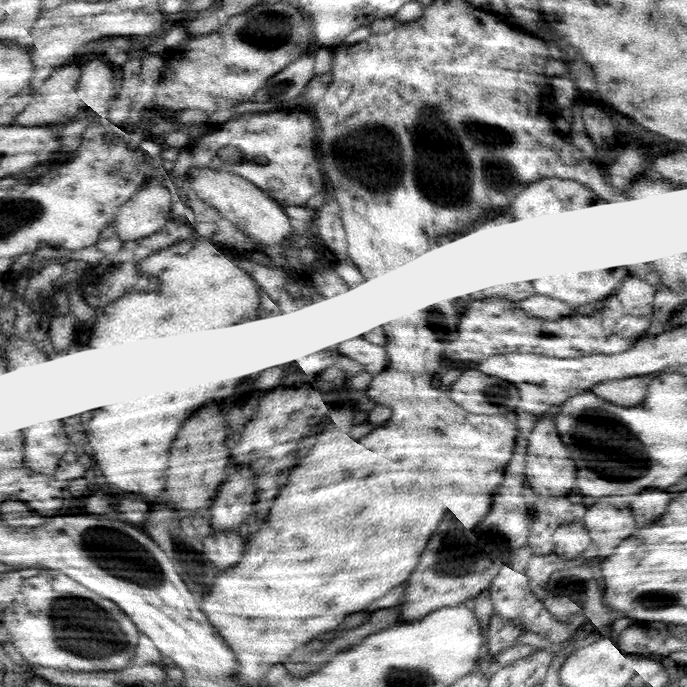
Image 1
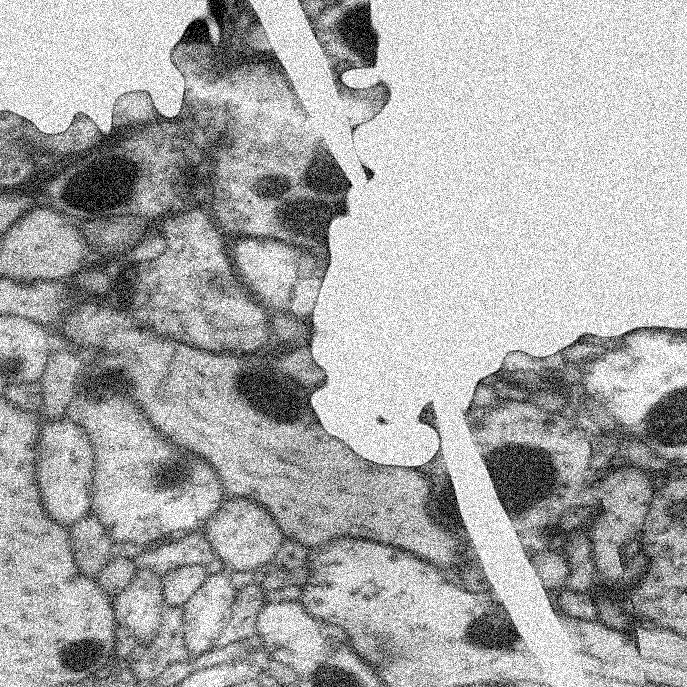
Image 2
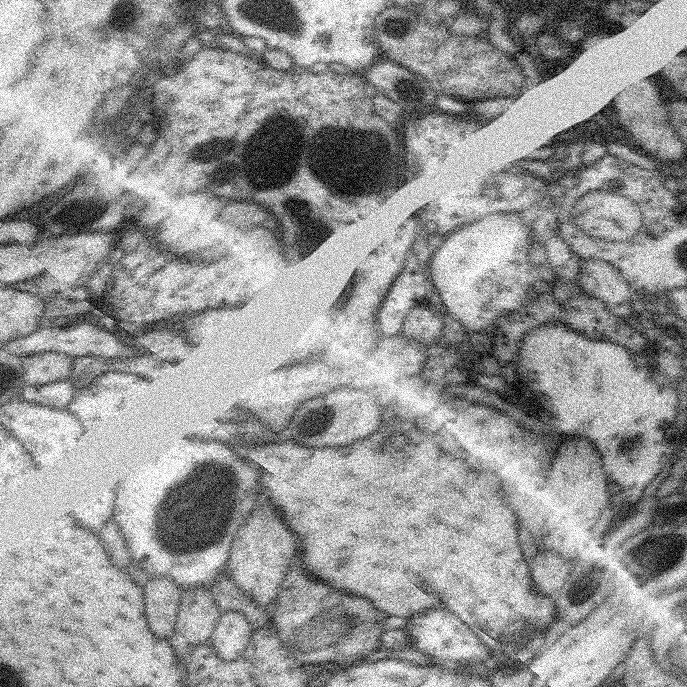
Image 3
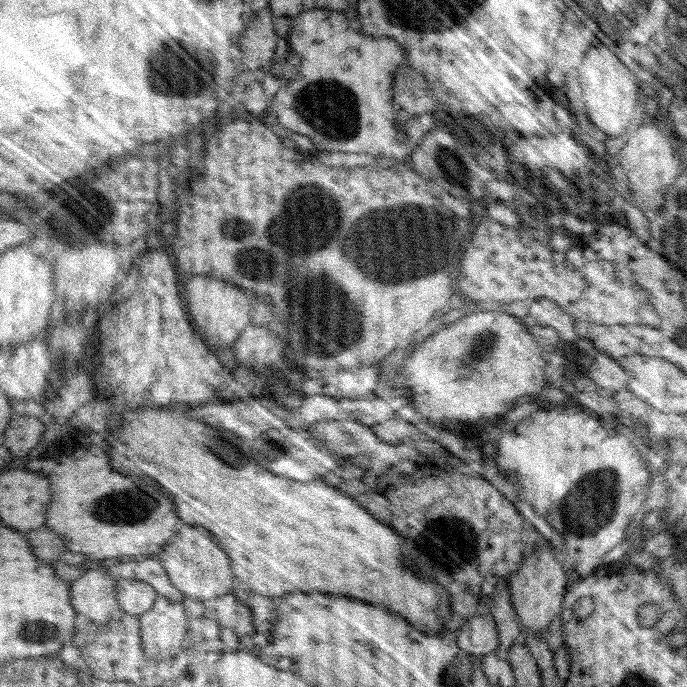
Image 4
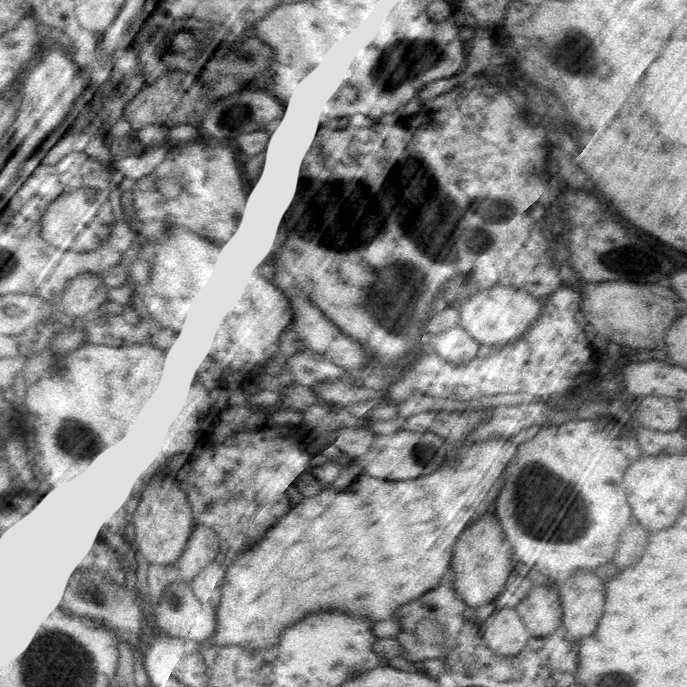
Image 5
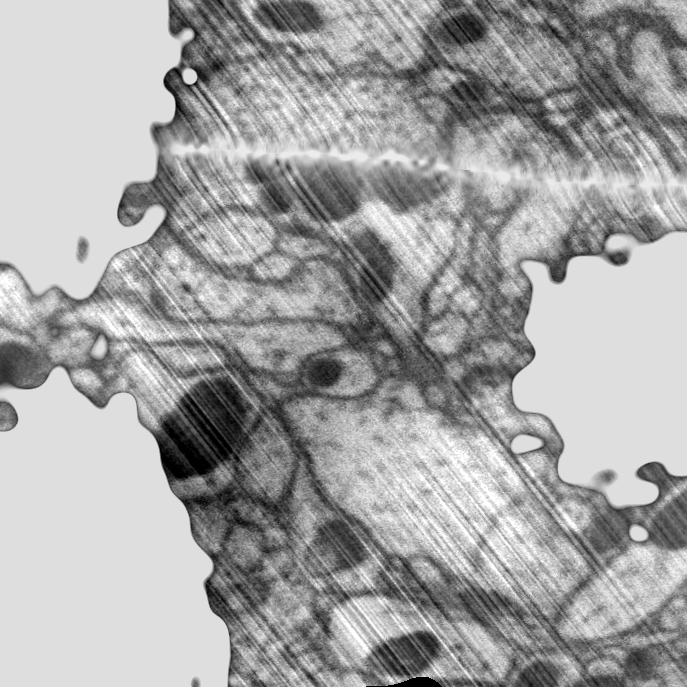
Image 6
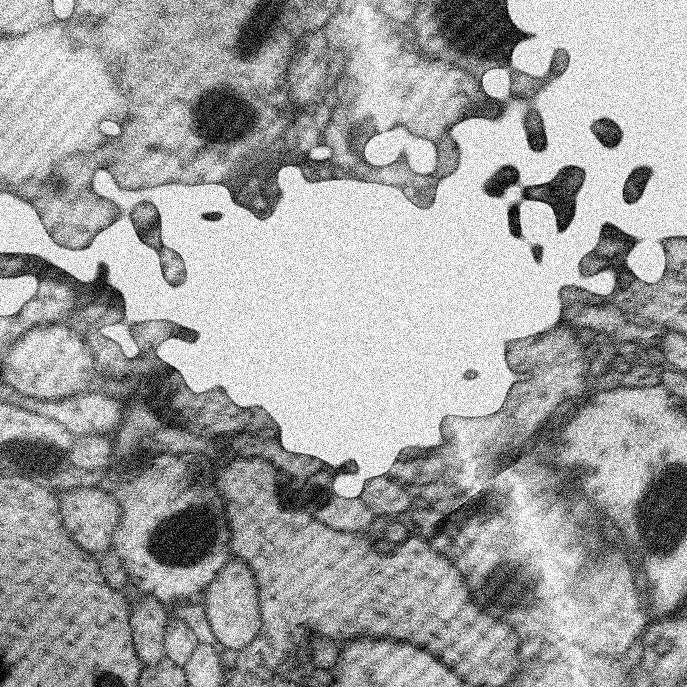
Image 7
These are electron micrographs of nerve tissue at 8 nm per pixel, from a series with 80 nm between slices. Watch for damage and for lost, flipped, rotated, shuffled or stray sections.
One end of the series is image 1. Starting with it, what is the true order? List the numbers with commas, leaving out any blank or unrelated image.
1, 6, 3, 5, 7, 4, 2

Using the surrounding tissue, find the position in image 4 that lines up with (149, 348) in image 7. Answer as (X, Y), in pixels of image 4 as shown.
(101, 284)

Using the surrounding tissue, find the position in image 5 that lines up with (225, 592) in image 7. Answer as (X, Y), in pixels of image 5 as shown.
(491, 561)

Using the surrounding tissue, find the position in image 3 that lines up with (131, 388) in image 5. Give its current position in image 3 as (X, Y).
(577, 384)

